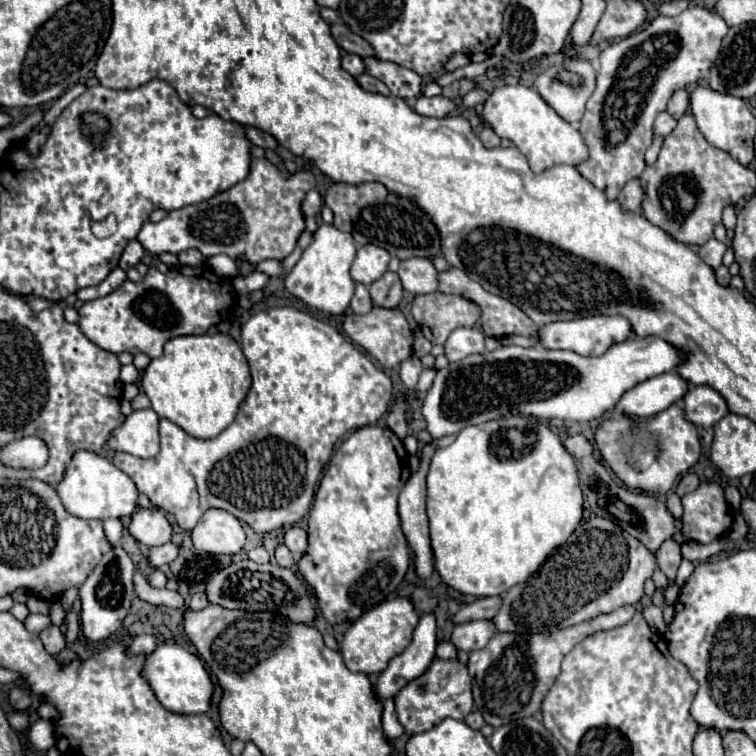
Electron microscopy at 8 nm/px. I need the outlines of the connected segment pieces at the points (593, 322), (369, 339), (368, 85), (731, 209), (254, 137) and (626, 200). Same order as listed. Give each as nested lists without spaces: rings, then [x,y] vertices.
[[[588,316],[588,318],[578,318],[570,322],[552,322],[546,324],[540,330],[540,340],[546,348],[554,350],[572,350],[578,352],[580,356],[602,356],[610,344],[624,342],[632,334],[630,322],[624,316]]]
[[[372,308],[368,314],[348,314],[344,320],[344,332],[356,342],[360,344],[370,356],[374,356],[384,368],[396,370],[400,368],[400,364],[412,356],[412,344],[414,344],[414,334],[410,324],[406,322],[404,314],[394,308]]]
[[[362,74],[362,76],[358,76],[358,78],[356,78],[356,82],[358,82],[364,90],[368,90],[368,92],[372,92],[372,94],[390,96],[390,90],[386,88],[386,84],[384,84],[382,80],[378,80],[378,78],[374,78],[374,76],[370,76],[370,74]]]
[[[730,204],[722,210],[722,224],[726,226],[726,230],[734,230],[734,226],[736,226],[736,204]]]
[[[244,128],[246,130],[246,138],[252,142],[252,144],[256,144],[256,146],[260,146],[260,148],[276,148],[276,140],[270,136],[270,134],[266,134],[266,132],[262,132],[262,130],[258,130],[258,128]]]
[[[630,180],[630,182],[624,186],[624,190],[620,192],[618,202],[620,202],[622,210],[626,210],[626,212],[640,212],[642,196],[644,196],[644,192],[642,192],[640,182],[638,182],[638,180]]]

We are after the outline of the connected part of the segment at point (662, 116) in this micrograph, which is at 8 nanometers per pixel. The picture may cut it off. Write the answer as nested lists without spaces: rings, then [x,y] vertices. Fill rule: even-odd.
[[[660,112],[654,122],[654,134],[656,136],[668,136],[676,126],[676,120],[668,112]]]

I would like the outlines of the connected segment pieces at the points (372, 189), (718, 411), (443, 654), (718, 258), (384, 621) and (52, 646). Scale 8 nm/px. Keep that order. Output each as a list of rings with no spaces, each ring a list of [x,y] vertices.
[[[362,182],[356,186],[350,184],[332,184],[324,196],[326,206],[334,212],[334,226],[342,232],[354,236],[356,244],[374,244],[386,248],[392,256],[400,260],[406,258],[436,258],[440,252],[440,234],[434,222],[422,212],[410,198],[400,198],[390,192],[380,182]]]
[[[690,386],[684,396],[684,412],[692,424],[702,428],[710,428],[730,414],[726,400],[710,386]]]
[[[442,642],[442,644],[438,644],[438,648],[436,648],[436,656],[438,656],[440,660],[454,660],[454,658],[456,658],[456,648],[454,648],[450,642]]]
[[[710,238],[704,246],[700,246],[700,250],[698,250],[698,256],[708,264],[708,266],[712,266],[714,270],[722,264],[722,256],[724,256],[724,252],[726,252],[726,244],[724,242],[718,242],[716,238]]]
[[[408,597],[388,598],[380,606],[368,610],[346,630],[344,640],[340,644],[340,652],[344,656],[346,666],[354,672],[364,672],[364,674],[382,672],[390,662],[390,658],[402,652],[410,644],[418,620],[420,614],[416,612],[412,600]]]
[[[50,624],[46,630],[42,630],[40,640],[42,640],[42,644],[50,656],[58,656],[66,646],[64,634],[60,632],[60,628],[56,624]]]

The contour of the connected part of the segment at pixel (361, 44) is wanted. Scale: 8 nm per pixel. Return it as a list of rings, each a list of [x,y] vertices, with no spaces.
[[[334,24],[334,26],[332,26],[332,36],[334,36],[336,44],[338,44],[342,50],[346,50],[346,52],[358,54],[358,56],[362,56],[362,58],[374,54],[374,48],[370,50],[370,44],[368,44],[366,40],[362,40],[358,34],[350,32],[350,28],[346,28],[344,24]]]

